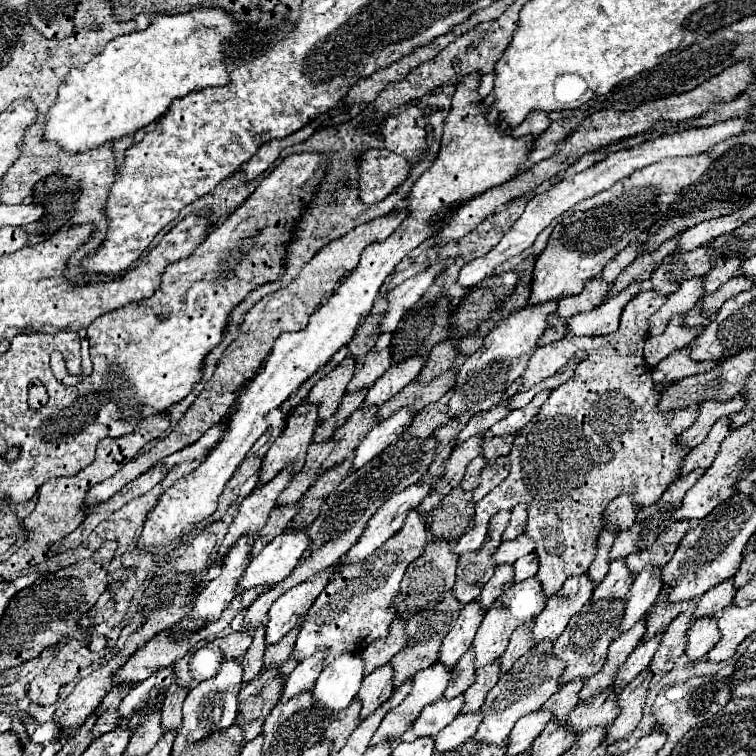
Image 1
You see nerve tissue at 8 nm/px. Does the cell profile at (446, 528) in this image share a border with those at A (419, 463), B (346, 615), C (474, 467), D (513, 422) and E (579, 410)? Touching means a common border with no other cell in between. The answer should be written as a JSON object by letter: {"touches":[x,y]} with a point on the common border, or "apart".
{"A":"apart","B":{"touches":[426,527]},"C":{"touches":[465,489]},"D":"apart","E":{"touches":[471,524]}}

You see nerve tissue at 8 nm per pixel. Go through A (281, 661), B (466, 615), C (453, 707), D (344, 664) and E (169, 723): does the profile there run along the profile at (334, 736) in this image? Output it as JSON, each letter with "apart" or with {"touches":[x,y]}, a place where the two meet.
{"A":"apart","B":"apart","C":"apart","D":{"touches":[344,707]},"E":"apart"}

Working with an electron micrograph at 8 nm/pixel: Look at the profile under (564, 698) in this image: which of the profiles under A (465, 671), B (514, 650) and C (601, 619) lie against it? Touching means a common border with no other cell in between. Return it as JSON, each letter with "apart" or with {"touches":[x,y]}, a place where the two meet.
{"A":"apart","B":"apart","C":{"touches":[573,680]}}

